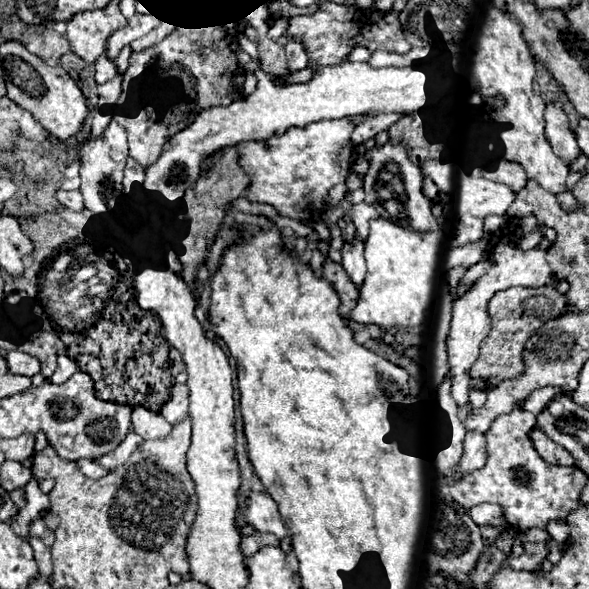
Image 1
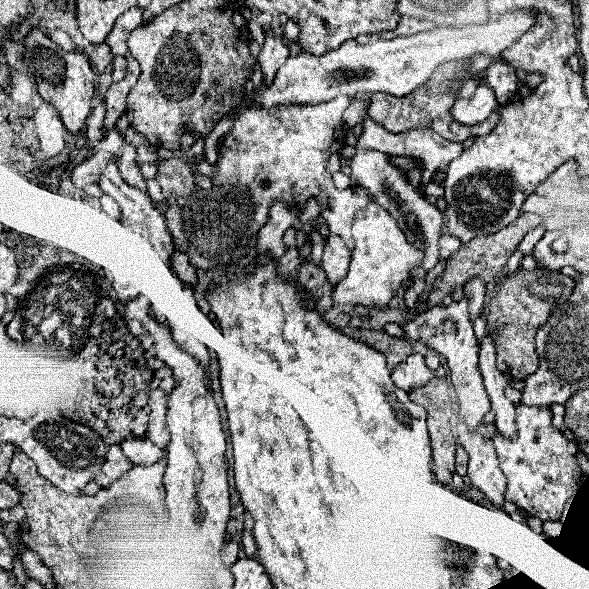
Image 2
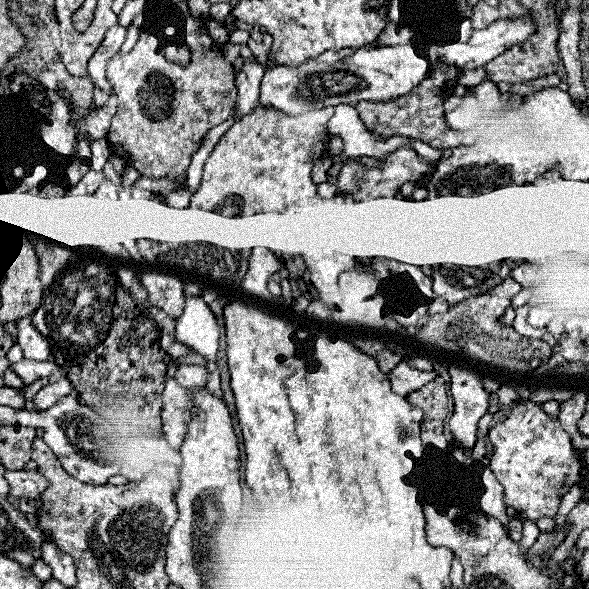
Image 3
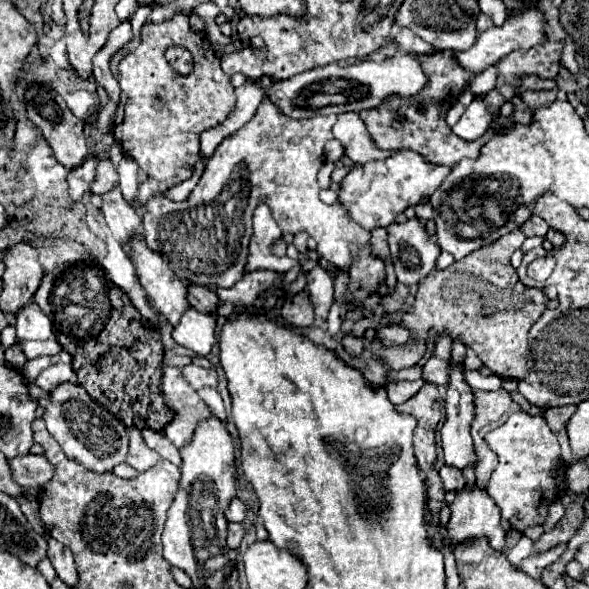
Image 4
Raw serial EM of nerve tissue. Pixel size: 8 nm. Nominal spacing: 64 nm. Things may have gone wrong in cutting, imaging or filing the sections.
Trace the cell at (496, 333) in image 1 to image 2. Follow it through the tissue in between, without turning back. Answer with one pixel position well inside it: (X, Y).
(522, 305)

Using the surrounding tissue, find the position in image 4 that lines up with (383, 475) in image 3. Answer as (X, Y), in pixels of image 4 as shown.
(379, 482)

